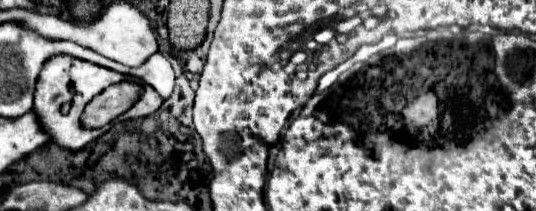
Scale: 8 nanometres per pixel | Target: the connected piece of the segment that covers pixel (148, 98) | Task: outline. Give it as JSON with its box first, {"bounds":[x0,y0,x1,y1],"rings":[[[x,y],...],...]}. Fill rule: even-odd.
{"bounds":[119,85,162,121],"rings":[[[144,85],[138,101],[126,113],[119,116],[119,121],[150,116],[162,106],[162,97],[149,85]]]}

